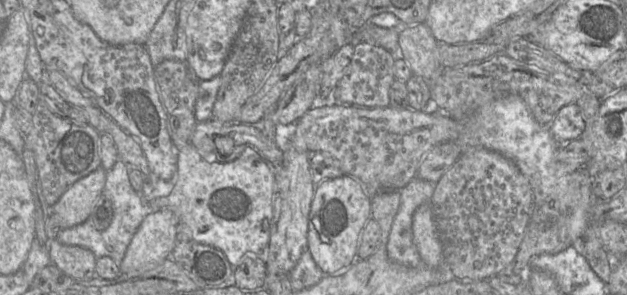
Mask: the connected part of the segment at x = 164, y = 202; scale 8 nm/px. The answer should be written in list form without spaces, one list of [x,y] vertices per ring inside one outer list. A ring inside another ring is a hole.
[[[191,143],[177,145],[176,148],[179,152],[176,184],[170,195],[148,202],[151,213],[160,209],[173,210],[195,241],[221,250],[234,268],[247,256],[263,255],[264,258],[273,219],[275,177],[271,165],[252,148],[245,149],[235,160],[227,163],[205,161]]]

